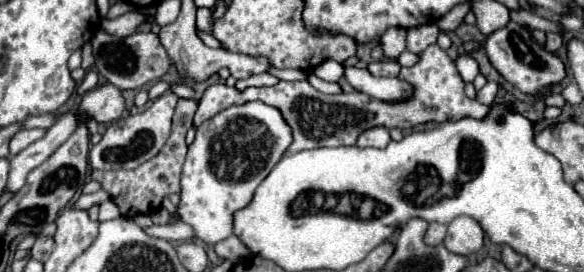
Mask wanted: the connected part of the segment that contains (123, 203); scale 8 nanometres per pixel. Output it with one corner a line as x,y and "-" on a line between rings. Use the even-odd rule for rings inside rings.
179,98
175,116
173,116
173,132
167,144
161,148
161,152
153,158
147,160
145,164
133,168
133,170
91,170
91,180
97,180
103,190
109,192
111,200
119,206
121,214
127,218
133,218
137,214
151,214
157,208
161,208
161,202
167,194
179,192
181,184
181,168
187,156
187,144
185,144
185,134
193,124
193,112
197,110
197,100
195,98

